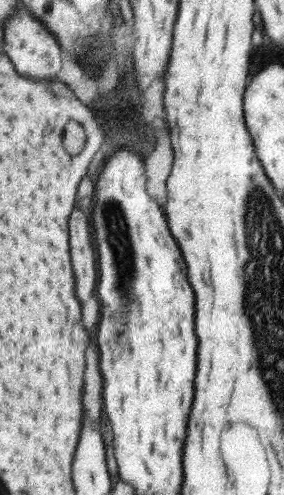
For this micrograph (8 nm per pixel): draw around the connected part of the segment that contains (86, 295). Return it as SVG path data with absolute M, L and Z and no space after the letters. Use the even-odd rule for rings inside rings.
M78 204L70 214L68 232L70 232L68 244L70 244L70 264L74 274L74 294L82 305L92 296L96 284L96 256L90 238L90 224Z

